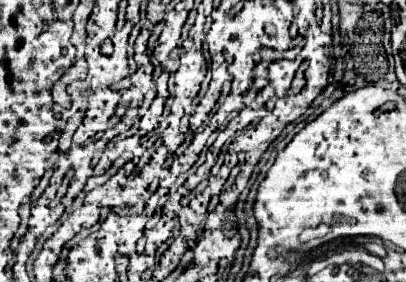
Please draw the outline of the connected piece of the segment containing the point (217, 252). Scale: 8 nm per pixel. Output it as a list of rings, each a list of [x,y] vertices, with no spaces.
[[[206,228],[202,231],[202,236],[199,242],[193,248],[193,254],[200,265],[205,265],[206,262],[218,263],[220,259],[228,259],[229,266],[235,259],[235,252],[241,243],[241,236],[228,238],[223,234],[223,230],[209,230]]]

